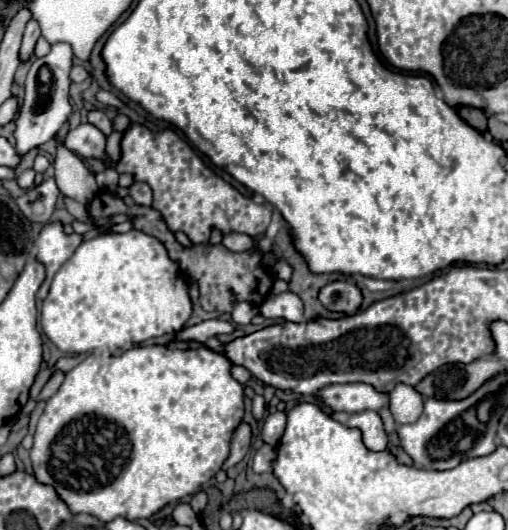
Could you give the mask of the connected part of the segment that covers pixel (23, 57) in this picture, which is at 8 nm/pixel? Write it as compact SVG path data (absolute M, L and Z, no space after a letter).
M31 19L27 23L27 27L25 27L25 33L23 33L23 43L21 43L21 49L19 49L19 61L29 61L29 57L33 55L33 49L35 49L35 43L37 43L39 35L41 35L39 23Z

